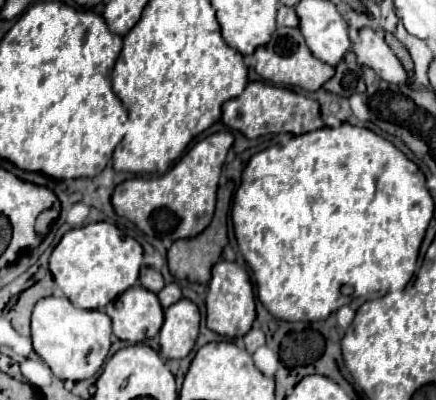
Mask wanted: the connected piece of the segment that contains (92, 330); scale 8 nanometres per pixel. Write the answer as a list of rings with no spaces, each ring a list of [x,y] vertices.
[[[45,297],[39,299],[33,309],[31,337],[35,353],[49,367],[59,367],[61,381],[83,381],[93,377],[109,355],[111,319],[103,311],[83,311],[73,307],[67,297]]]

